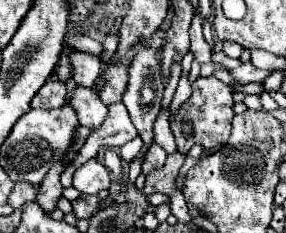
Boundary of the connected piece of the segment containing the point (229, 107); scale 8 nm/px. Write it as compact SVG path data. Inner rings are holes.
M214 76L210 78L198 78L194 84L192 84L192 96L190 96L190 102L188 102L188 110L186 110L186 116L182 114L184 110L180 108L180 116L176 116L176 120L172 122L172 132L174 132L174 138L176 138L176 144L178 144L178 152L180 154L188 154L188 150L194 146L194 144L202 144L204 148L218 148L222 144L228 142L228 136L230 136L230 130L232 130L232 118L234 118L234 96L232 96L232 86L216 80ZM182 122L188 122L192 124L192 136L186 136L184 130L180 128Z

